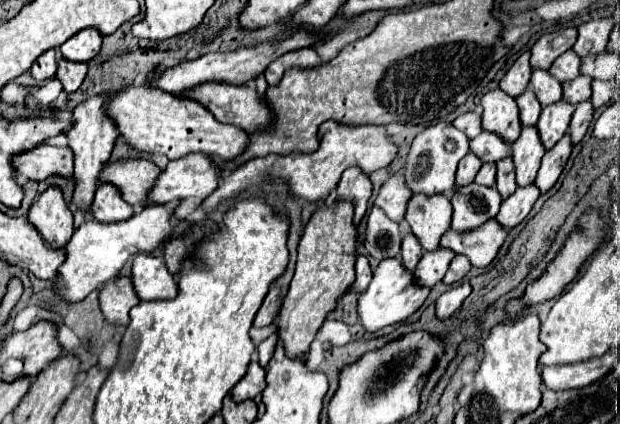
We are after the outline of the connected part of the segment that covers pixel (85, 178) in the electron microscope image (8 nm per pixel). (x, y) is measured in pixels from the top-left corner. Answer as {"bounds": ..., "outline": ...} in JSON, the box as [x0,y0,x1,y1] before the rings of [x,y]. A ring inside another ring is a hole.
{"bounds":[68,95,118,209],"outline":[[[100,95],[90,97],[88,101],[80,103],[74,109],[76,125],[68,131],[68,141],[70,141],[70,149],[74,153],[74,169],[76,169],[76,191],[74,191],[72,205],[76,205],[80,209],[88,209],[88,205],[92,203],[92,193],[96,193],[96,187],[98,187],[96,173],[100,173],[100,165],[104,165],[104,161],[110,159],[114,141],[118,137],[116,123],[104,111],[104,103],[106,103],[106,97],[100,97]]]}

